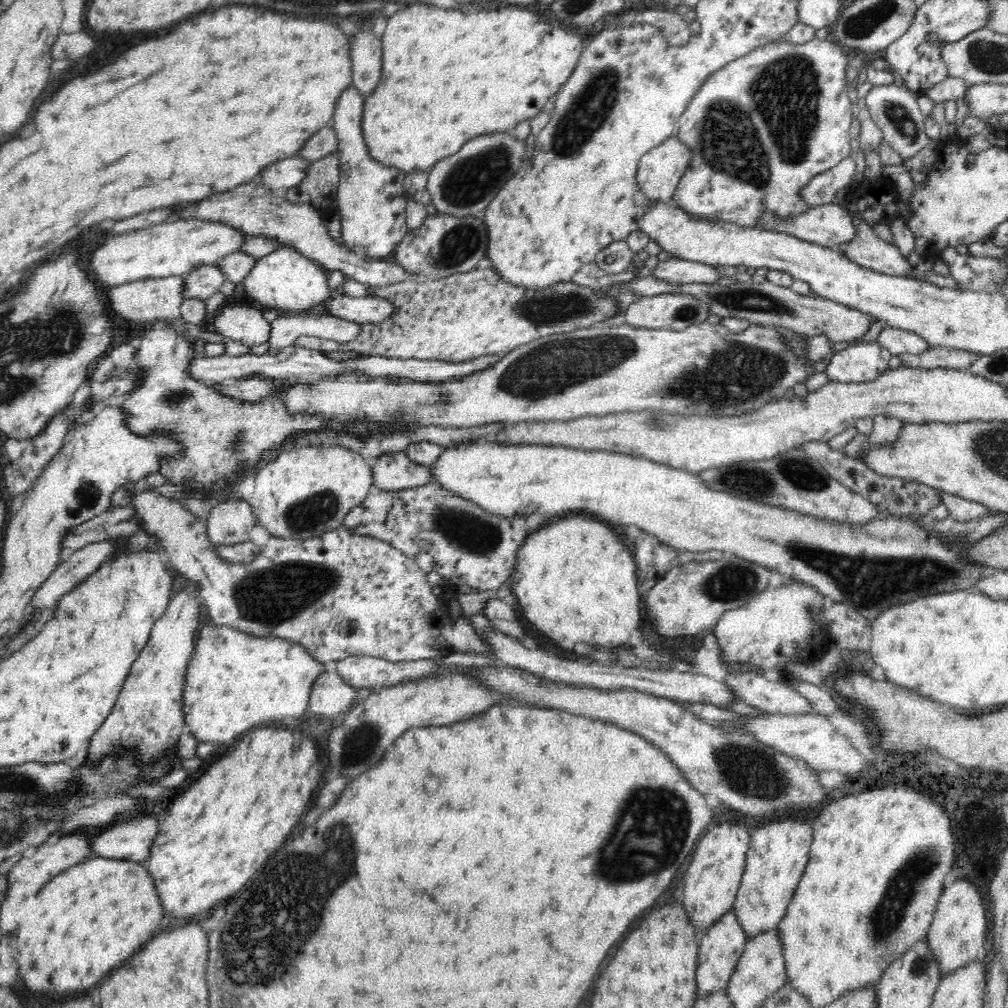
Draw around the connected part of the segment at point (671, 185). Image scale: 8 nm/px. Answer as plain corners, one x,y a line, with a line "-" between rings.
674,134
640,157
638,188
648,199
663,205
673,198
678,183
691,166
692,151

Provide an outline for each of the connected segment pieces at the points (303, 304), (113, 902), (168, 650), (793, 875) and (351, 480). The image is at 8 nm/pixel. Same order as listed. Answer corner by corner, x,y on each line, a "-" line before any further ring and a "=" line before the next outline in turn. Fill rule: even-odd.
284,247
258,259
248,276
245,276
243,285
248,297
281,314
319,314
322,304
333,293
327,285
328,275
324,268
318,267
312,260
=
90,856
52,877
40,892
24,904
24,920
16,930
16,961
18,979
34,992
80,992
98,984
106,974
118,968
140,946
152,938
164,918
154,877
146,866
128,860
=
197,584
181,588
170,599
167,611
154,623
144,648
132,663
112,712
90,737
87,750
82,754
87,762
98,762
114,752
133,748
139,762
148,764
177,744
186,728
181,710
182,689
187,662
200,628
200,603
=
797,816
778,822
766,820
763,826
752,831
745,869
733,904
746,937
778,928
808,864
812,842
812,824
=
304,444
283,449
276,459
266,463
256,472
254,493
249,499
249,505
254,511
257,524
271,536
306,540
341,526
344,517
362,504
372,486
372,465
369,465
358,452
338,444

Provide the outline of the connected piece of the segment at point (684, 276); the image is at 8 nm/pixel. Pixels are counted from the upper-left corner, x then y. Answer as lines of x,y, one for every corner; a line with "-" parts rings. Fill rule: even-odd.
664,257
654,268
652,275
672,284
716,283
720,275
714,267
675,257

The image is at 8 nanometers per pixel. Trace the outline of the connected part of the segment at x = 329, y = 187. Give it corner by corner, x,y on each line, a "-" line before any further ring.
330,153
310,163
300,184
287,189
285,196
291,203
304,203
315,209
332,210
337,198
339,172
338,155

